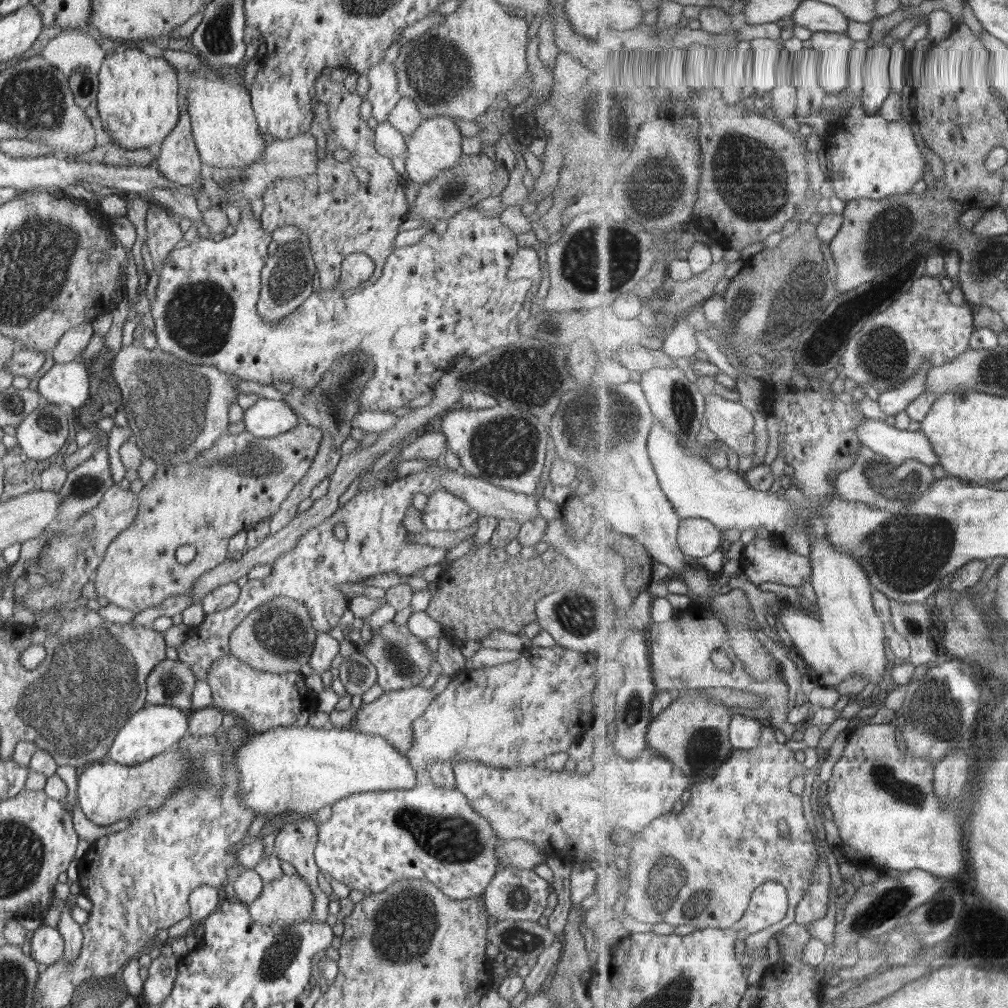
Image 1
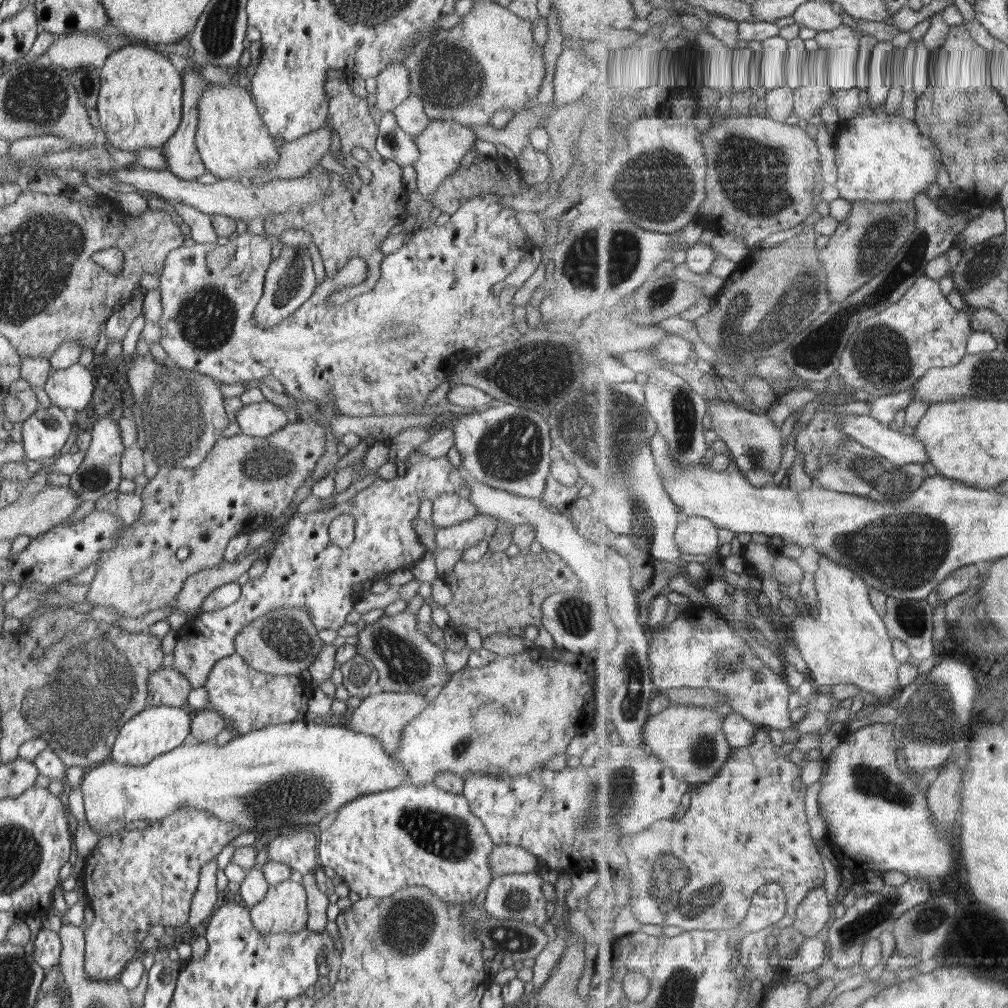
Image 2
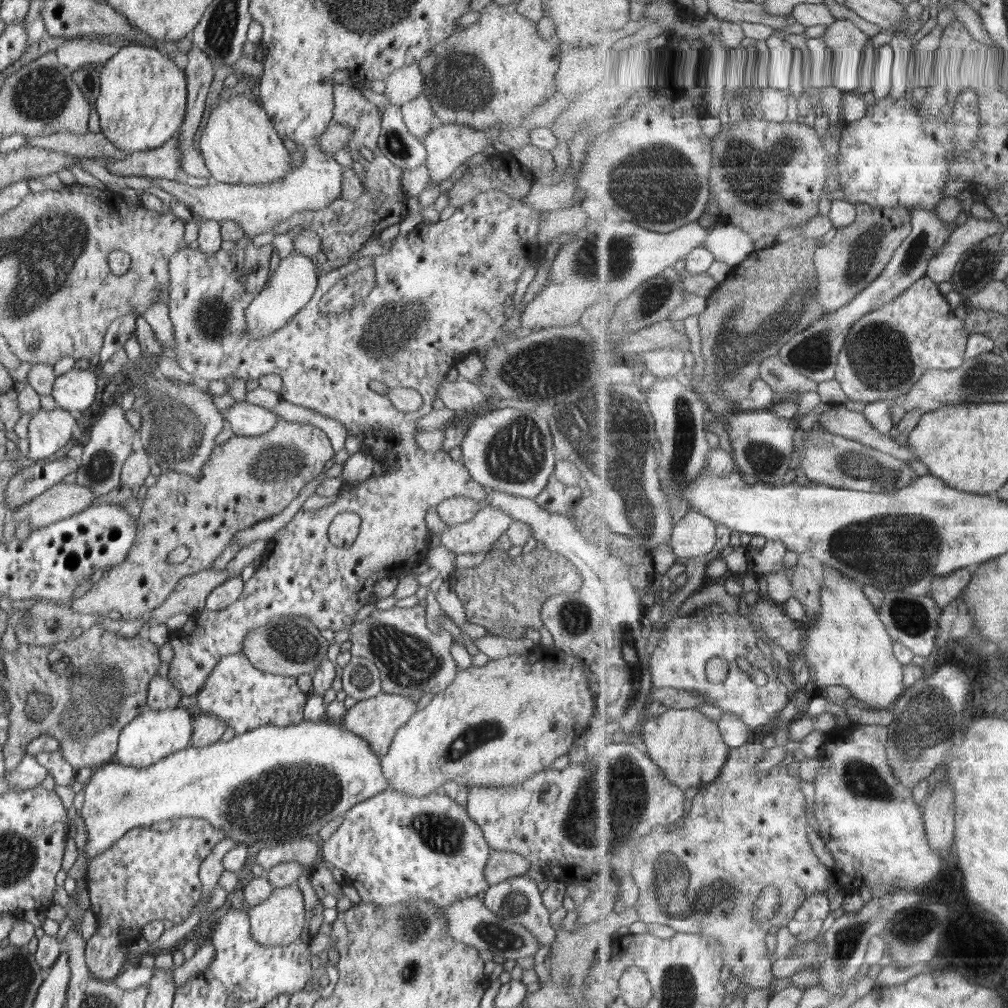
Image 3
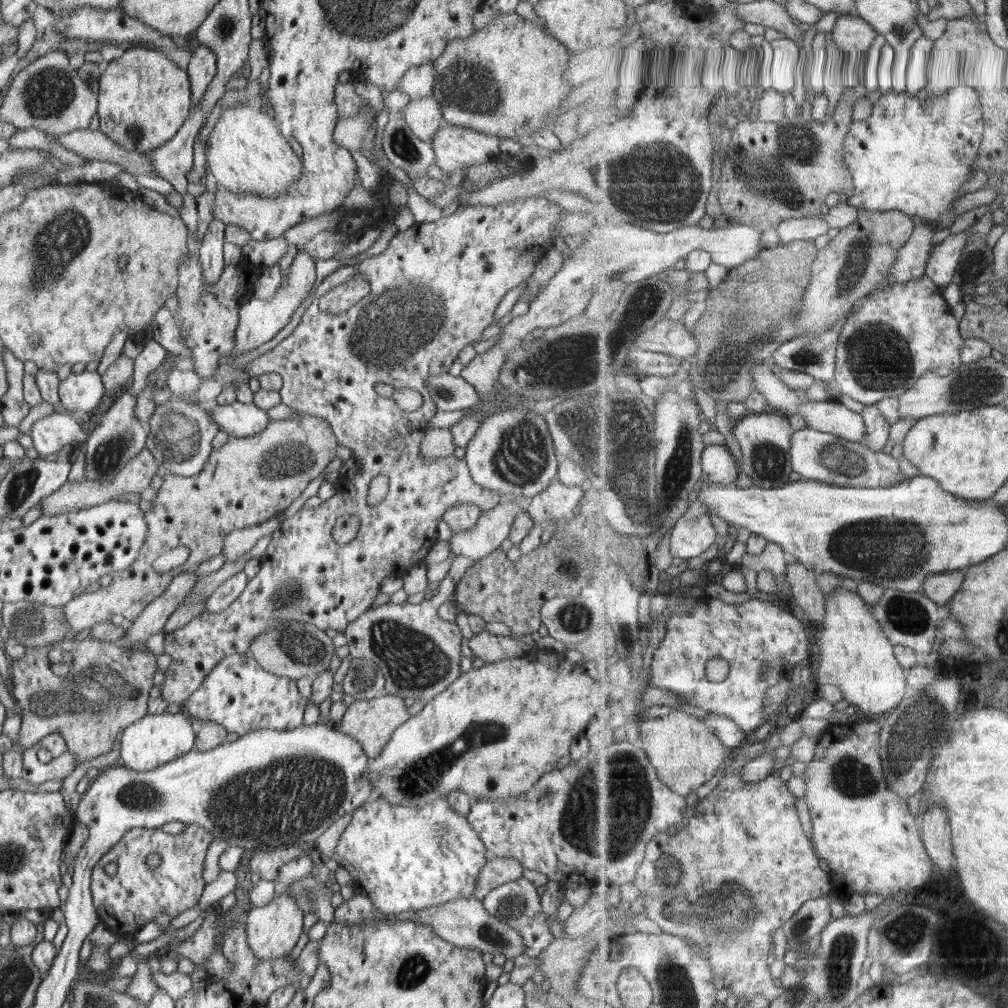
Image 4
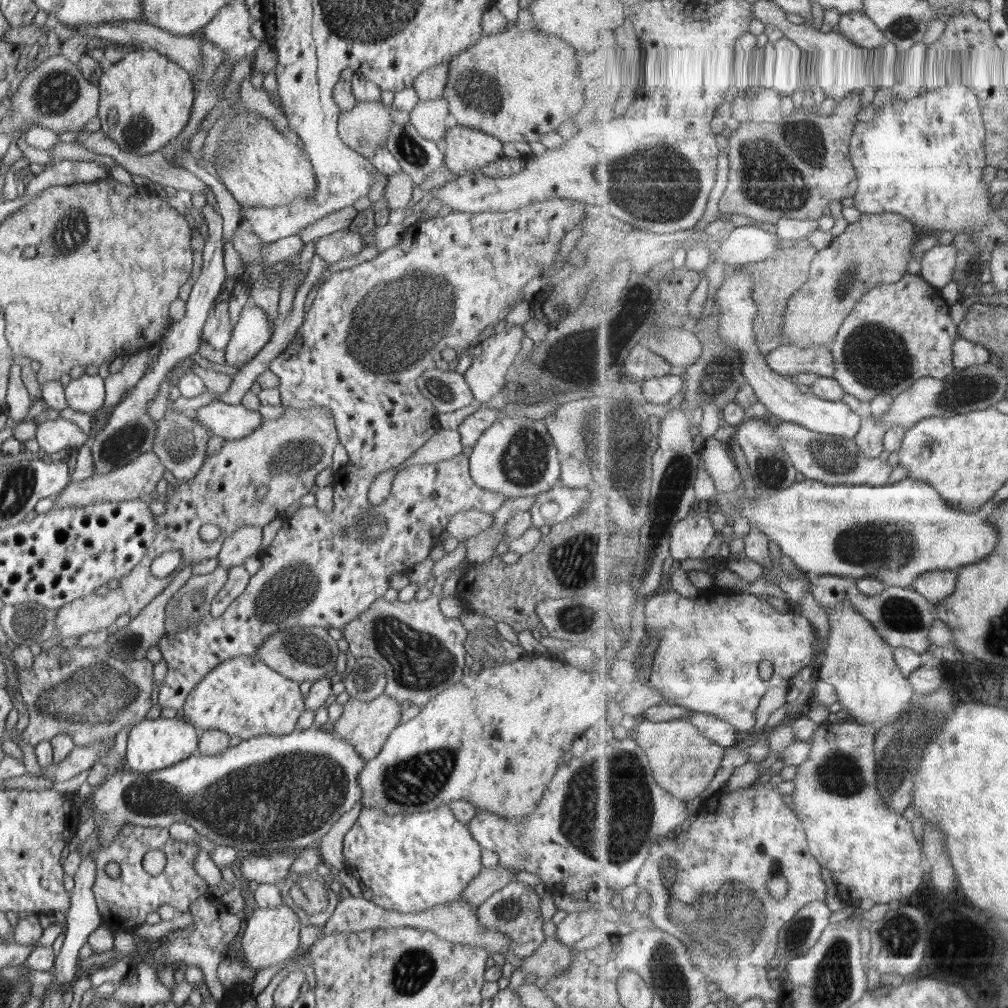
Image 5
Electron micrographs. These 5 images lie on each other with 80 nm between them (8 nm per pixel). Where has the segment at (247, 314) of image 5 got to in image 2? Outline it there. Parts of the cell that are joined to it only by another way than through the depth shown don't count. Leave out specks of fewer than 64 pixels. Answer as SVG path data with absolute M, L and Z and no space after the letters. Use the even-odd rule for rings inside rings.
M285 246L278 259L270 262L265 280L260 286L253 319L262 328L273 328L294 314L315 291L316 279L312 269L312 259L306 247Z

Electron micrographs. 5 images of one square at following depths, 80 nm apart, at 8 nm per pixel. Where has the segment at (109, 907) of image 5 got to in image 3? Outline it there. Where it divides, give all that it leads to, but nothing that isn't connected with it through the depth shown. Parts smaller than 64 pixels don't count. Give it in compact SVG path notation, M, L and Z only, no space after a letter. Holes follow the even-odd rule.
M203 818L175 819L169 832L154 832L149 827L132 828L127 835L93 862L86 875L90 909L98 919L97 932L85 945L85 963L92 976L99 980L116 978L127 961L126 952L120 951L141 936L142 928L152 920L171 920L174 925L182 924L202 895L199 871L202 862L208 858L212 848L226 838L226 832L214 829Z

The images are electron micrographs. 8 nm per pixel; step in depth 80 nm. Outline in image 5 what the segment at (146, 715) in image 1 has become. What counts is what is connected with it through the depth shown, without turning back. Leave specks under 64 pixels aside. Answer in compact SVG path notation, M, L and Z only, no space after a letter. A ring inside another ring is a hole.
M144 719L130 729L125 755L125 767L137 773L150 773L178 764L197 752L198 734L194 725L185 719Z

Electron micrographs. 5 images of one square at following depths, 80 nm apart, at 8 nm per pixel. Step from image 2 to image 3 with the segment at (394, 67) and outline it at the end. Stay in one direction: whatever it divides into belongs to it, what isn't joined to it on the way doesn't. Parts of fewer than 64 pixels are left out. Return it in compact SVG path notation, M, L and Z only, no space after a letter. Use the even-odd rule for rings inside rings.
M416 63L395 70L384 82L384 93L390 98L390 105L401 106L423 94L424 74Z

